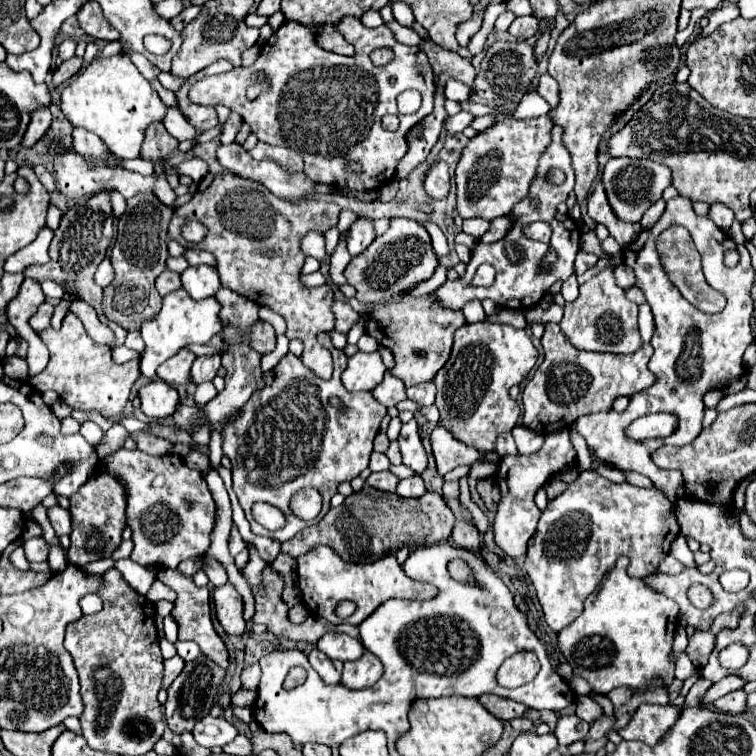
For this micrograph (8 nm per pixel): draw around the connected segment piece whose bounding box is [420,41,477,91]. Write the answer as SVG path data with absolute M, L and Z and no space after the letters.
M424 41L420 47L428 55L428 61L434 69L436 91L443 90L448 79L452 79L452 77L458 77L458 81L464 81L466 85L472 87L472 81L474 81L477 72L470 65L468 59L462 59L458 53L442 49L442 47L434 45L432 41Z

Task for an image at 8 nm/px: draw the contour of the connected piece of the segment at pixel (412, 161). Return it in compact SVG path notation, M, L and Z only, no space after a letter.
M438 93L436 103L434 103L434 111L428 117L424 117L418 125L414 125L414 129L410 129L410 133L406 135L408 151L396 167L396 177L398 179L404 179L416 165L420 165L426 159L430 149L438 141L444 119L446 119L444 95Z

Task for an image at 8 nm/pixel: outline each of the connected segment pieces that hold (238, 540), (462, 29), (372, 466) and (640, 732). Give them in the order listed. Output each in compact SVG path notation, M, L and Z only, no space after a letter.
M232 525L230 539L231 540L229 540L228 543L229 552L235 557L238 552L241 552L242 549L246 548L236 525Z
M474 15L474 17L470 17L470 21L464 21L462 25L458 25L456 39L458 39L458 43L462 47L466 47L468 45L468 39L480 29L480 23L482 23L482 17L480 15Z
M373 451L370 457L369 469L372 472L388 470L390 461L385 454Z
M640 705L632 715L630 723L618 729L622 739L644 741L646 745L656 745L664 733L674 725L680 715L680 707L672 705Z

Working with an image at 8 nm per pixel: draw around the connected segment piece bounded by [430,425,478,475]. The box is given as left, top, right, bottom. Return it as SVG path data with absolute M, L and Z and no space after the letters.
M438 425L432 431L430 443L432 443L432 453L434 453L440 475L446 475L448 471L452 471L454 467L460 467L460 465L472 465L478 459L476 449L462 445L442 425Z

